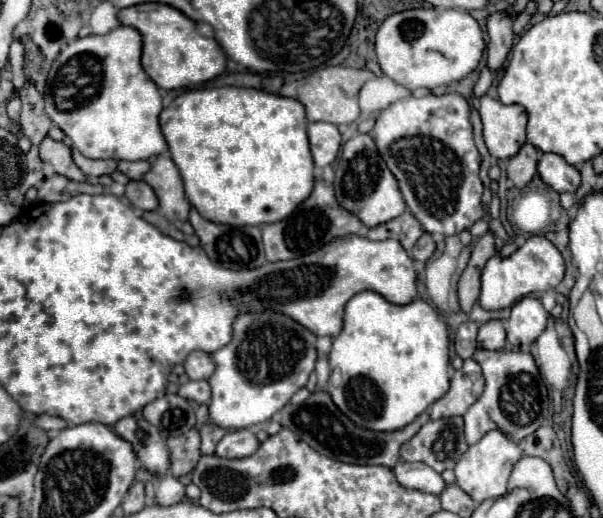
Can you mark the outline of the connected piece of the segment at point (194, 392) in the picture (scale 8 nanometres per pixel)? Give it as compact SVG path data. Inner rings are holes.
M197 380L197 382L187 382L179 388L179 394L187 400L193 400L197 404L209 404L211 400L211 386L207 380Z

